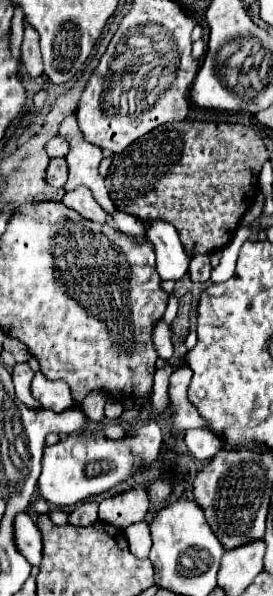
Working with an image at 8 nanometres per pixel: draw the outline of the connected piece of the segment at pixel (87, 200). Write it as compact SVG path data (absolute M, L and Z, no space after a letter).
M79 186L77 190L65 192L63 204L69 206L69 208L73 208L83 218L89 218L93 222L105 222L107 220L105 210L97 204L97 200L93 198L93 192L87 186Z

